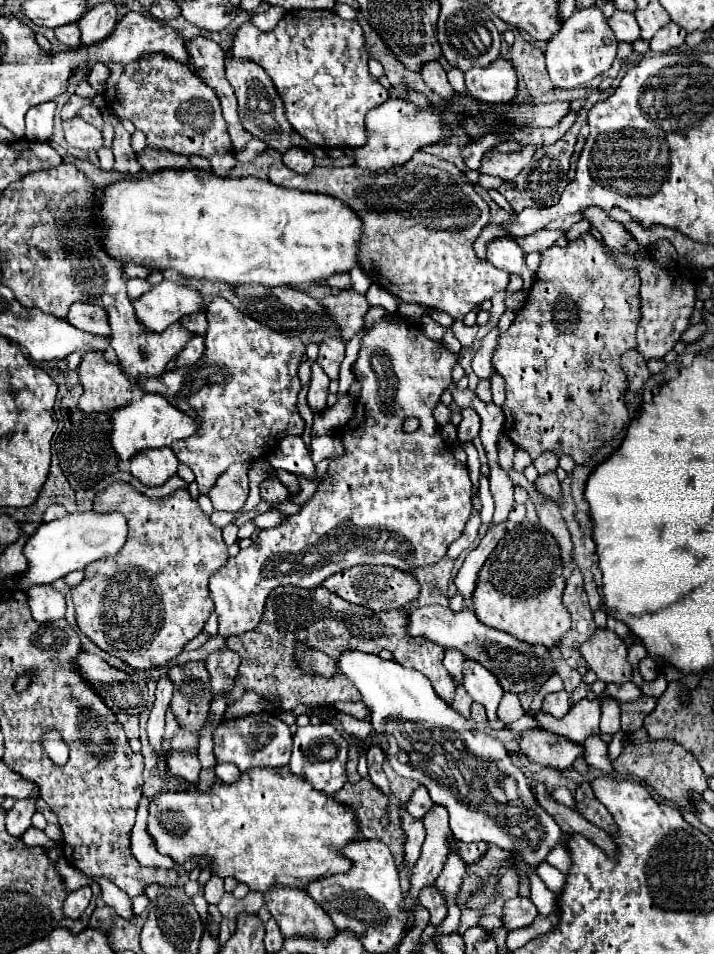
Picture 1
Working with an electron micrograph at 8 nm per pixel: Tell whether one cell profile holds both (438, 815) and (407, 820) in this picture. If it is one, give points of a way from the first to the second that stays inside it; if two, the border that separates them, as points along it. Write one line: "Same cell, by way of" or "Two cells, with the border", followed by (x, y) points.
Two cells, with the border (411, 879), (414, 866), (416, 865), (418, 858), (420, 857), (421, 847), (426, 837), (426, 831), (422, 819)

